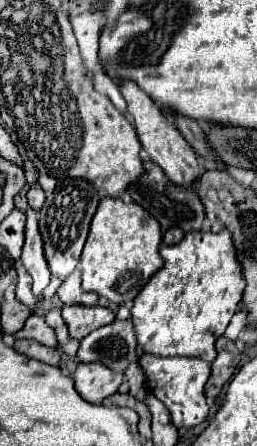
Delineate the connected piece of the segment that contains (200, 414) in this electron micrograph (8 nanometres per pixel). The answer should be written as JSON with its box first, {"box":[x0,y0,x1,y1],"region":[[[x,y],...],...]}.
{"box":[140,354,210,428],"region":[[[144,354],[140,358],[140,368],[146,374],[148,390],[166,404],[172,414],[172,422],[176,428],[192,428],[206,420],[208,404],[204,398],[204,384],[210,376],[210,364],[198,358],[162,358],[154,354]]]}

